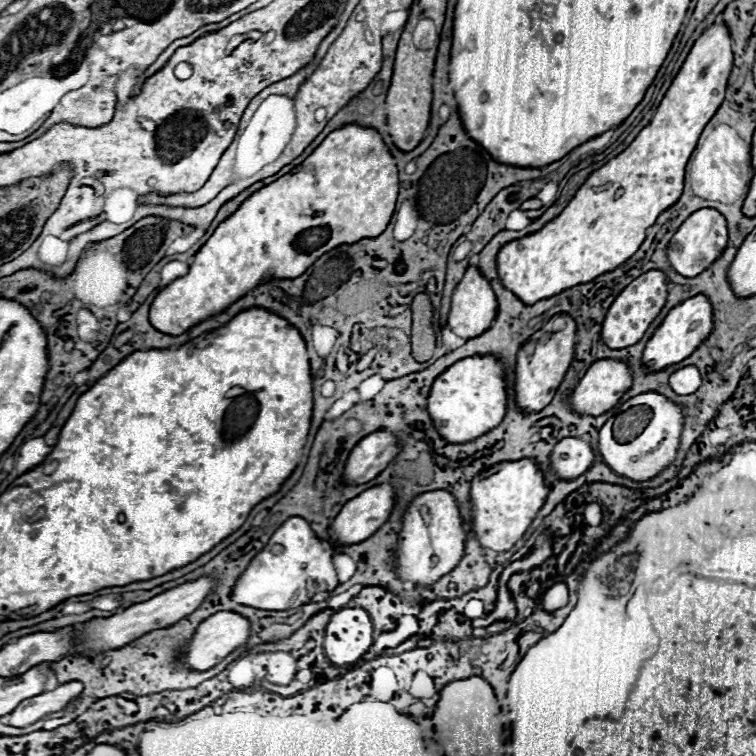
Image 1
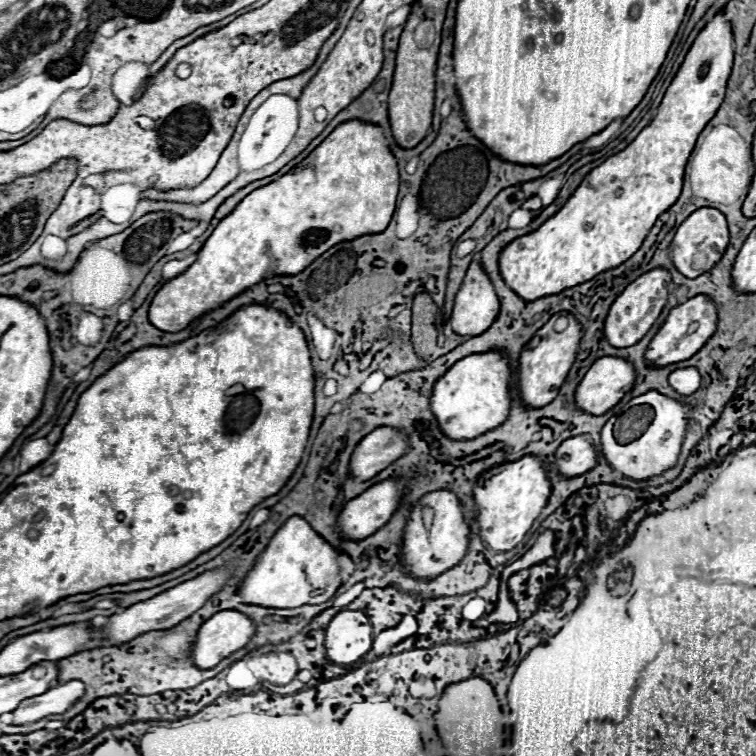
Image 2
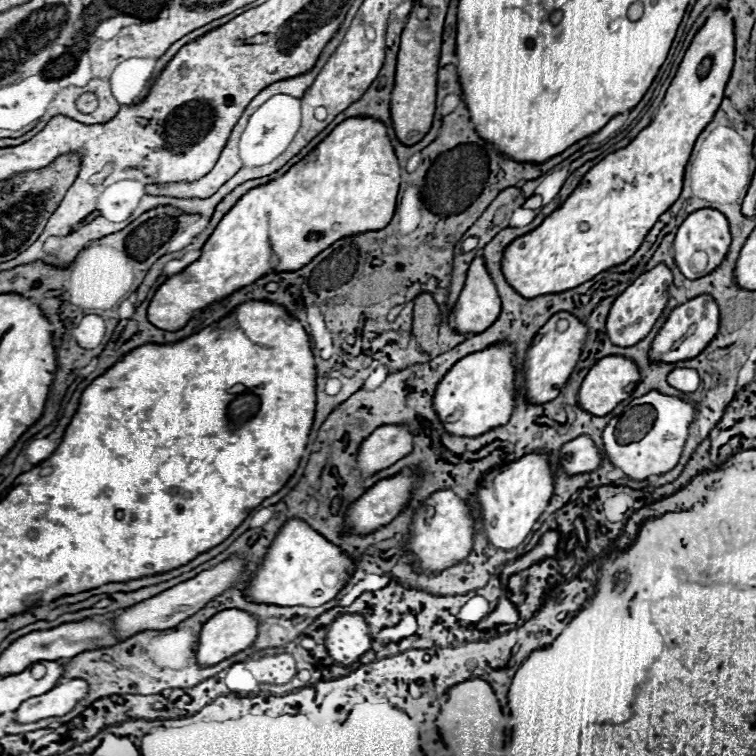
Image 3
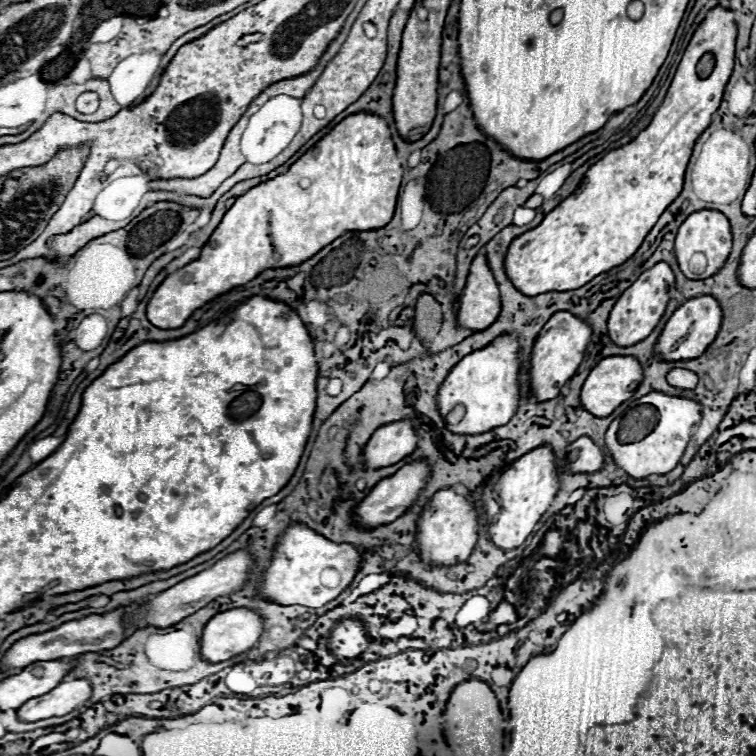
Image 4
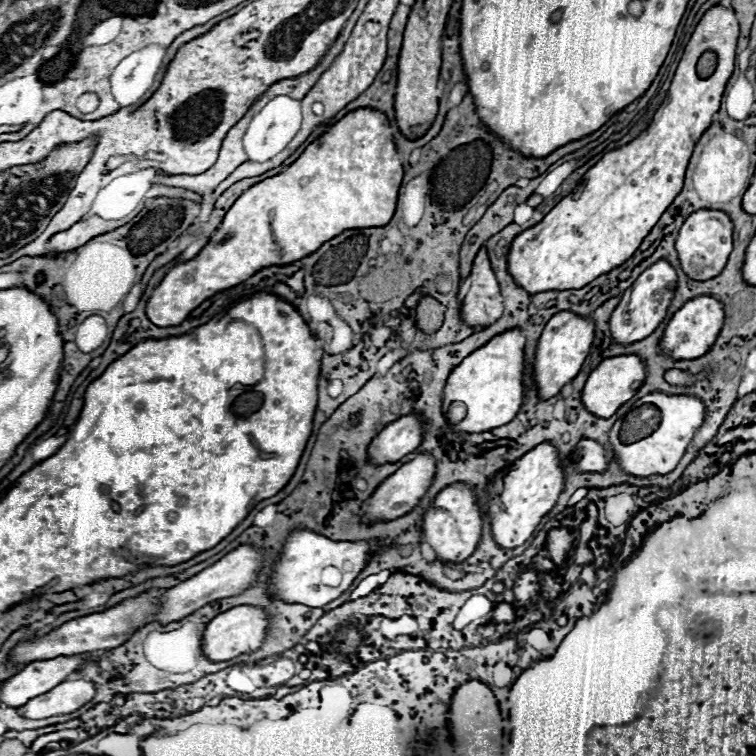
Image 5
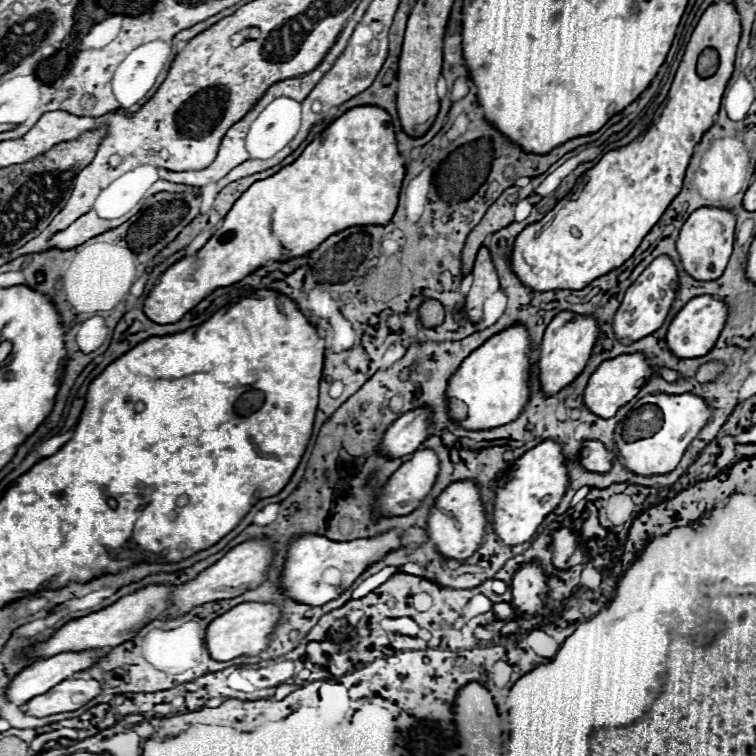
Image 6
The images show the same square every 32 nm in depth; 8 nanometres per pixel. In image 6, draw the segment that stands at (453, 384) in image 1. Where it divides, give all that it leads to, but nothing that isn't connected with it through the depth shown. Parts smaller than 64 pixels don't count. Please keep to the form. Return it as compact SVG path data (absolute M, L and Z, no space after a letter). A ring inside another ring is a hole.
M514 324L514 326L494 334L492 338L488 338L478 350L474 350L460 364L460 370L456 370L456 374L450 378L448 400L456 398L456 400L464 400L468 404L468 418L462 420L460 426L464 426L466 430L488 430L488 428L496 428L496 426L514 422L520 416L520 412L524 410L524 406L528 404L528 398L530 398L528 382L530 382L530 334L524 324Z

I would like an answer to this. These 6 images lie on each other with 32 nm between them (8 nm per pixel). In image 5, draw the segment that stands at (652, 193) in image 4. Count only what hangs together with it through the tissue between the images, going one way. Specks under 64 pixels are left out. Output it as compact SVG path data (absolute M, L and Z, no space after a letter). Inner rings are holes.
M716 4L710 10L706 10L706 14L698 22L684 50L684 56L678 64L668 96L664 98L662 106L656 110L648 130L642 132L638 138L634 138L630 144L604 154L596 162L596 166L592 166L582 176L582 182L574 188L574 192L562 198L544 216L542 222L524 230L514 238L508 254L508 270L516 278L518 286L524 286L524 290L528 290L530 294L548 292L548 290L578 290L580 286L586 286L588 282L592 282L592 278L598 278L600 274L608 274L612 268L624 264L638 250L644 236L654 228L654 224L660 220L664 210L672 204L672 200L682 190L684 172L692 156L692 150L700 140L700 136L710 128L712 116L720 108L720 100L728 84L728 78L732 76L738 36L740 36L740 24L730 6ZM704 50L714 50L718 54L718 68L706 80L698 78L696 74L696 60Z

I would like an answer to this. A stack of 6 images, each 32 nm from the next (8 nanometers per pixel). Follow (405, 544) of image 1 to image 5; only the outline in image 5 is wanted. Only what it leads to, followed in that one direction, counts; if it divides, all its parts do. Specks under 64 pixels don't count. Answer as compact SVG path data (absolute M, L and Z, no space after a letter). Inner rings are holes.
M452 484L444 488L428 508L422 532L424 542L434 548L436 558L442 562L464 562L468 556L472 556L482 538L482 512L474 488L468 484Z

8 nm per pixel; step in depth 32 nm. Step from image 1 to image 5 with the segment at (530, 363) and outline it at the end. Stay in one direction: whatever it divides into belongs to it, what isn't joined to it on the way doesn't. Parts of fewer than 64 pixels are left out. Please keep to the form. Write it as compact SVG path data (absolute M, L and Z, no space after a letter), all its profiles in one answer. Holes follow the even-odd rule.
M562 310L560 314L554 314L552 320L546 324L542 336L540 336L540 342L538 342L538 348L536 348L536 362L534 362L534 380L536 380L536 386L538 386L538 394L540 398L552 398L556 396L564 384L572 382L588 352L590 352L590 346L592 346L592 340L594 340L594 322L588 320L588 318L582 318L578 314L572 314L568 310Z

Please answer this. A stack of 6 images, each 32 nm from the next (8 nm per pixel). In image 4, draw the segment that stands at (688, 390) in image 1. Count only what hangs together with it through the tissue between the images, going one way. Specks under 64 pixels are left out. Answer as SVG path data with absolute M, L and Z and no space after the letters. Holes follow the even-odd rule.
M668 372L666 374L666 380L672 384L672 386L678 386L678 388L684 388L684 390L692 390L696 388L696 374L672 374Z

